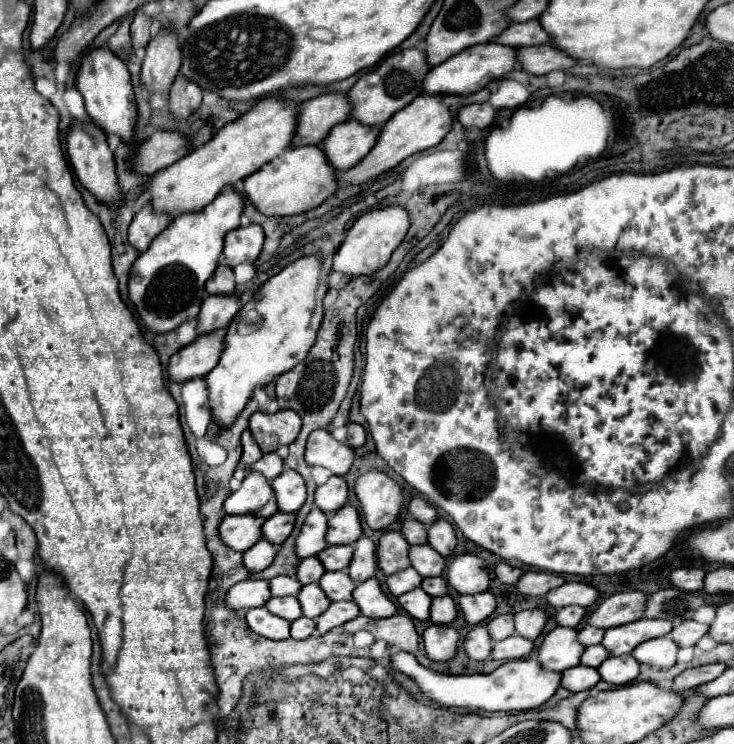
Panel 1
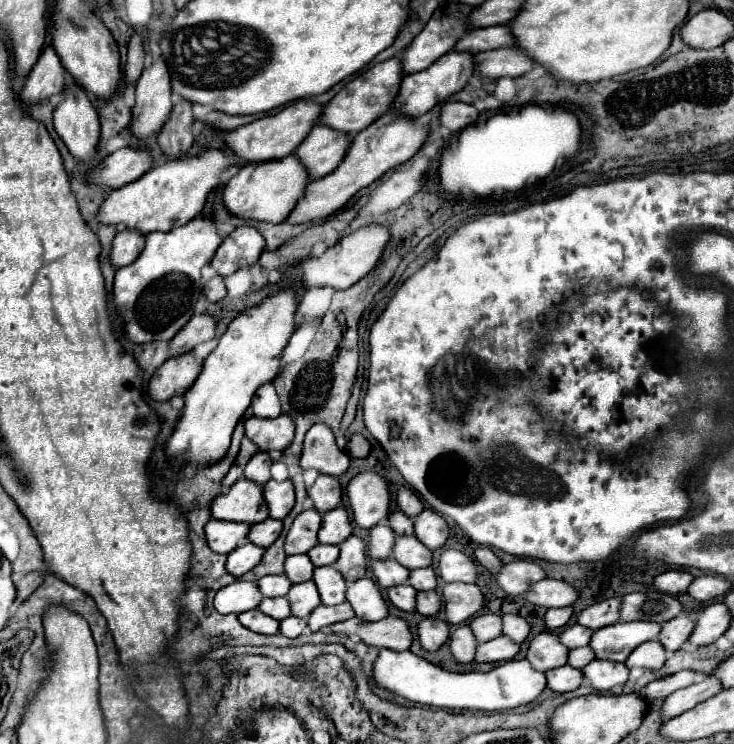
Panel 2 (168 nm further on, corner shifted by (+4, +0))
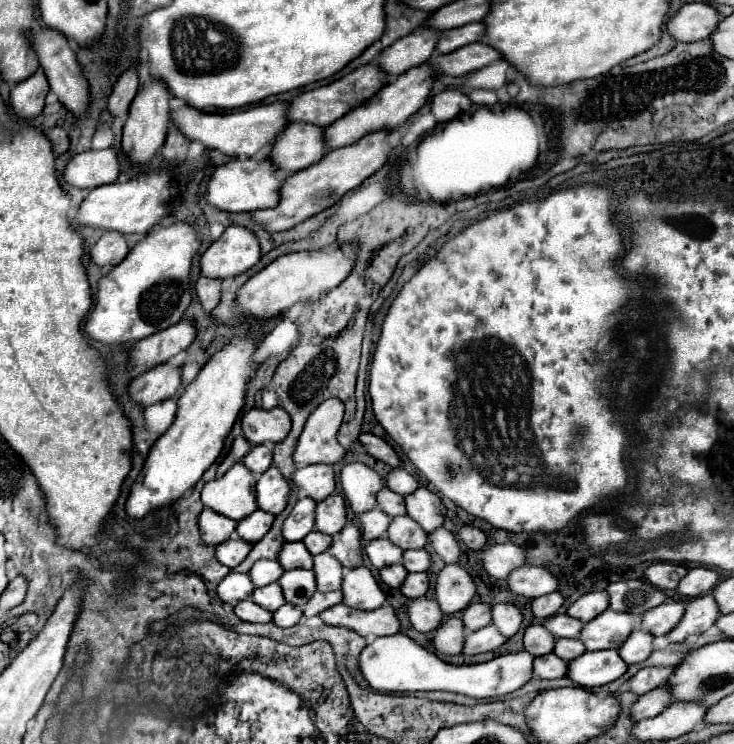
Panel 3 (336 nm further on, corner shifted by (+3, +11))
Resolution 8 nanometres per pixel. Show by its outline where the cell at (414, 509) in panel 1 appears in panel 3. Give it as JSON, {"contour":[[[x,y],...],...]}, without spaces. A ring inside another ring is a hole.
{"contour":[[[394,468],[394,470],[386,476],[386,486],[388,486],[392,492],[400,494],[400,496],[408,496],[408,494],[414,492],[420,484],[418,484],[418,480],[416,480],[414,476],[410,476],[406,470]]]}

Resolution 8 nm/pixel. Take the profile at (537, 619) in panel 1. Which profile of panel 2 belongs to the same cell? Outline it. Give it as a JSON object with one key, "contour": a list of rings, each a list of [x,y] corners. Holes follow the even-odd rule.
{"contour":[[[503,615],[503,633],[515,643],[523,643],[531,631],[531,625],[521,615]]]}

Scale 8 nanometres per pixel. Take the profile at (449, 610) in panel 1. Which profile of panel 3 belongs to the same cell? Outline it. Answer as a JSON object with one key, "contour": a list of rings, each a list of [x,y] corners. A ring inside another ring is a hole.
{"contour":[[[416,572],[416,574],[408,574],[404,584],[400,586],[400,592],[406,596],[406,598],[418,598],[418,596],[424,596],[428,590],[428,576],[426,572]]]}

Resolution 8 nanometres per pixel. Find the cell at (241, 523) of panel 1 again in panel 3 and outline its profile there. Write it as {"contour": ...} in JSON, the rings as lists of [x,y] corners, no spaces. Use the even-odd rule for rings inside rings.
{"contour":[[[204,508],[202,514],[198,516],[198,528],[204,544],[218,546],[232,536],[232,532],[236,530],[236,522],[210,508]]]}

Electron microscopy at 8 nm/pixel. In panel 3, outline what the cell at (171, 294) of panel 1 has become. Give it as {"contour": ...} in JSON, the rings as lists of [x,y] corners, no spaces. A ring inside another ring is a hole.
{"contour":[[[176,222],[144,236],[128,256],[98,282],[94,308],[84,324],[86,334],[102,344],[128,344],[148,338],[178,320],[190,304],[190,266],[200,240],[196,232]]]}

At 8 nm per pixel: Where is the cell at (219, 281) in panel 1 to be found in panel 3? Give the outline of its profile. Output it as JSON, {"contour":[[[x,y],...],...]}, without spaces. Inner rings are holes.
{"contour":[[[200,276],[198,282],[196,282],[196,294],[200,298],[200,304],[204,308],[204,312],[212,312],[218,302],[220,302],[220,286],[222,286],[222,280],[218,278],[204,278]]]}

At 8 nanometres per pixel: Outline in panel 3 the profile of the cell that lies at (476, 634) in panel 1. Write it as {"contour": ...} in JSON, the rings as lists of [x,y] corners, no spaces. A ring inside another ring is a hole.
{"contour":[[[452,616],[436,628],[432,644],[438,654],[460,654],[464,638],[466,638],[466,632],[462,628],[462,620]]]}

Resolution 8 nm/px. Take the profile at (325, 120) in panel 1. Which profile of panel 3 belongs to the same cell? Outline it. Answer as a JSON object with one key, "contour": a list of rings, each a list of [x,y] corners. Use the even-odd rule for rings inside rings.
{"contour":[[[286,102],[254,106],[242,112],[228,112],[228,114],[208,114],[208,112],[198,112],[196,108],[184,106],[178,110],[172,110],[172,124],[188,140],[200,140],[206,148],[220,150],[226,156],[254,156],[262,152],[274,140],[274,136],[288,124]]]}

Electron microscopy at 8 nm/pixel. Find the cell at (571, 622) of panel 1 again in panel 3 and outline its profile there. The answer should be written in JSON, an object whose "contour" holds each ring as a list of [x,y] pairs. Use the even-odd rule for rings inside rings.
{"contour":[[[552,592],[552,594],[546,594],[546,596],[540,596],[540,598],[532,600],[532,614],[536,618],[548,618],[548,616],[556,614],[562,604],[564,604],[562,594]]]}

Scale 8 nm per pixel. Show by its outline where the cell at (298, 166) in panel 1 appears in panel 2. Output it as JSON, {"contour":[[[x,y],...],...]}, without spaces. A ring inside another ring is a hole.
{"contour":[[[287,155],[283,159],[277,159],[277,161],[247,163],[225,185],[223,203],[237,217],[269,221],[269,223],[281,223],[289,217],[293,207],[305,195],[305,185],[307,183],[309,183],[307,169],[297,159],[297,155]]]}

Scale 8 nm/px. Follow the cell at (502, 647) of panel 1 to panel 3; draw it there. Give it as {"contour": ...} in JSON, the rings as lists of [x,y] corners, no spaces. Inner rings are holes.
{"contour":[[[488,624],[488,626],[484,626],[484,628],[476,630],[476,632],[466,634],[466,642],[464,642],[462,654],[472,656],[472,654],[490,652],[490,650],[500,648],[504,642],[506,642],[506,638],[492,624]]]}

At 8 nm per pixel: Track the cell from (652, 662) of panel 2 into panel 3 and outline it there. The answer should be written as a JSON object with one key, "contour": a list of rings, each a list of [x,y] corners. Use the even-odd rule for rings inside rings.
{"contour":[[[632,630],[628,640],[622,642],[622,646],[618,648],[618,654],[620,658],[626,662],[626,664],[638,664],[638,662],[644,662],[650,652],[652,652],[652,638],[648,632],[642,632],[642,630]]]}

